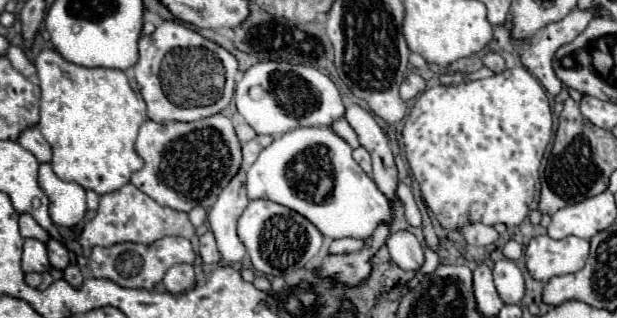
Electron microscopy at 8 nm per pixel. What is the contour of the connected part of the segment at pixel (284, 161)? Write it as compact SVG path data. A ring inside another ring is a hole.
M296 128L280 138L274 138L274 142L264 148L258 156L258 160L248 168L246 172L246 190L248 198L266 198L272 202L278 202L304 218L308 218L326 238L372 238L372 232L382 222L392 222L392 206L386 200L386 196L378 190L374 180L354 162L352 148L330 128Z

